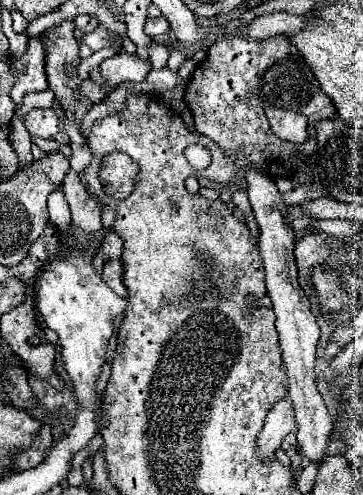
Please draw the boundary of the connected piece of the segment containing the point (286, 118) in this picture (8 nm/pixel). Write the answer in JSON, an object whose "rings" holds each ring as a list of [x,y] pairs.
{"rings":[[[266,109],[266,117],[276,137],[298,144],[304,143],[308,138],[307,119],[300,113],[292,113],[284,109]]]}

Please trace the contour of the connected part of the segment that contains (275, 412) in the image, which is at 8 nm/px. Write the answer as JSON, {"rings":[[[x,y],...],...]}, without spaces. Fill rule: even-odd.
{"rings":[[[282,399],[274,405],[274,409],[268,413],[265,424],[258,437],[258,449],[264,459],[274,459],[276,449],[280,449],[282,439],[296,429],[294,421],[294,407]]]}

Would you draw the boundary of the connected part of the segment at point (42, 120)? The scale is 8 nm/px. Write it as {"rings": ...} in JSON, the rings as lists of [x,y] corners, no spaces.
{"rings":[[[32,109],[26,115],[24,123],[30,135],[42,137],[42,139],[50,139],[60,131],[60,121],[54,109]]]}

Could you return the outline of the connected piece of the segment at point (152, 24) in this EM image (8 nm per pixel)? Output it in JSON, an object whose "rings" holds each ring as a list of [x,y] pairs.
{"rings":[[[158,17],[158,19],[146,19],[146,25],[144,25],[146,35],[150,35],[152,39],[164,35],[168,29],[170,29],[170,25],[168,25],[168,21],[166,21],[164,17]]]}

